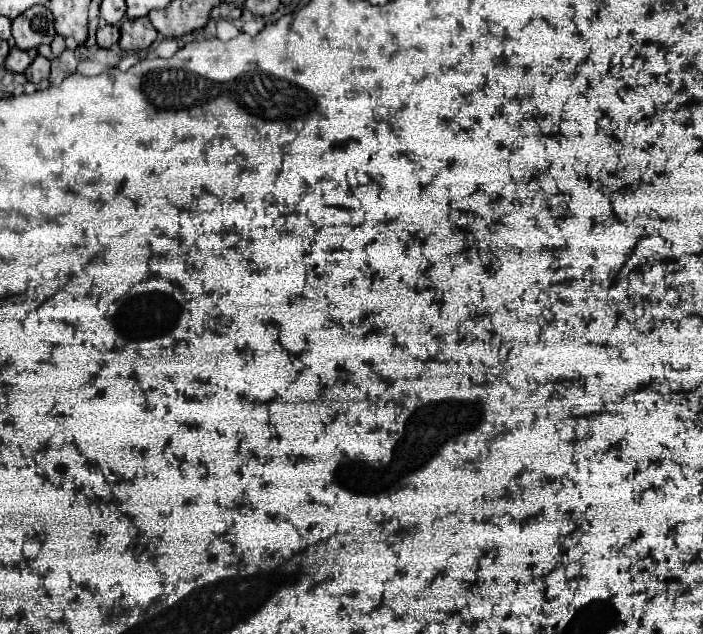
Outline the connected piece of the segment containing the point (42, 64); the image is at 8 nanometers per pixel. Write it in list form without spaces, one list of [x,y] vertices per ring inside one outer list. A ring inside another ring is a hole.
[[[39,56],[27,70],[25,70],[25,76],[27,76],[27,82],[33,82],[35,84],[35,88],[39,88],[39,84],[43,82],[43,80],[47,80],[49,78],[49,60],[47,58],[43,58],[43,56]]]

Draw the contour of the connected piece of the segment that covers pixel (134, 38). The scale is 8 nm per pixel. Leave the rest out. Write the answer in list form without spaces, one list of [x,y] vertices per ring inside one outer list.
[[[137,18],[137,20],[125,20],[121,24],[121,40],[119,46],[125,52],[139,52],[139,50],[147,50],[155,38],[157,38],[157,30],[153,28],[153,24],[149,22],[149,18]]]

